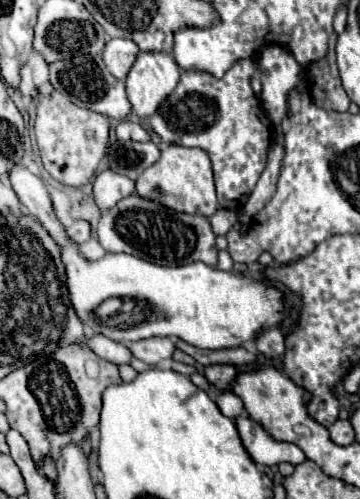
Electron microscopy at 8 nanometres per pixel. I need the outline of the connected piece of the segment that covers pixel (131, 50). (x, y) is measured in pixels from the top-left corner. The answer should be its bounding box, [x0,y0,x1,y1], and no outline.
[103,38,141,80]

